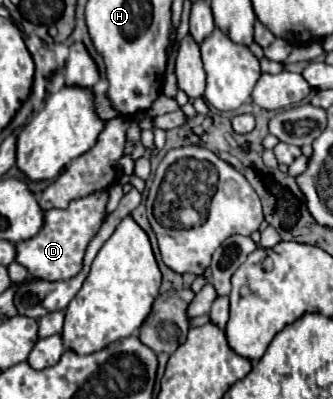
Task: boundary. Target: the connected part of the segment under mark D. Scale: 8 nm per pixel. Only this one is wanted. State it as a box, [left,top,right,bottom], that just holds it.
[16,190,108,280]

